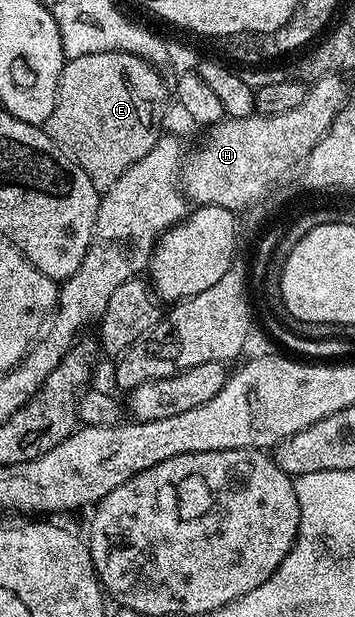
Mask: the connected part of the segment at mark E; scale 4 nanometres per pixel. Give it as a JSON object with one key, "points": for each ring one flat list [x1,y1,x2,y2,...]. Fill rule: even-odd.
{"points":[[115,49,90,55,69,57,64,62,64,70,58,83,58,95,50,119,42,126,52,142,64,150,72,160,90,175,90,183,98,190,110,188,125,171,134,167,150,147,162,135,164,108,170,105,170,89,160,78,161,70,143,61,138,55,130,55]]}

